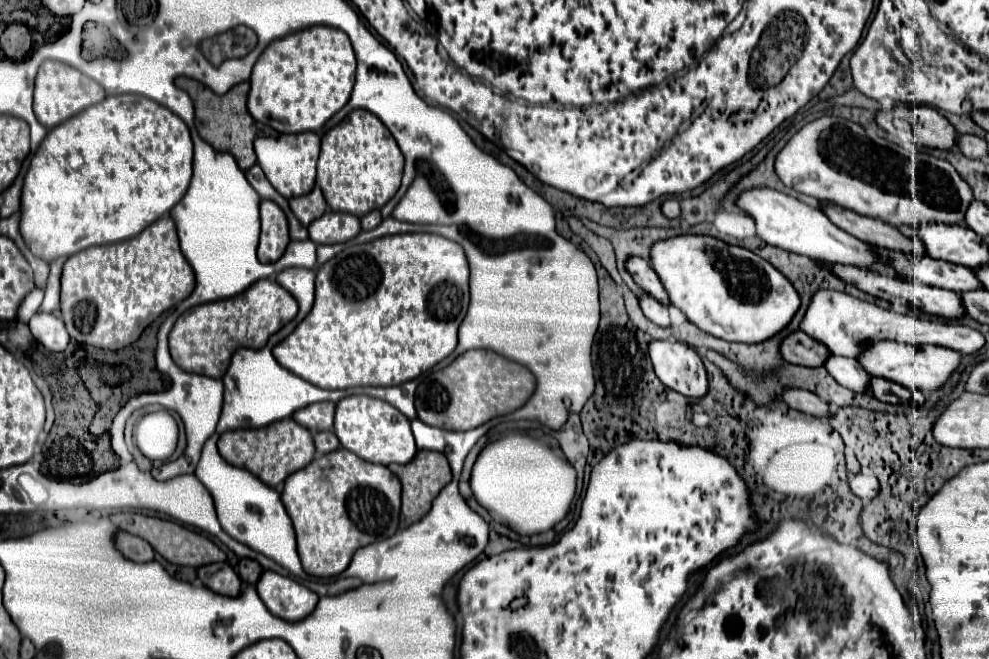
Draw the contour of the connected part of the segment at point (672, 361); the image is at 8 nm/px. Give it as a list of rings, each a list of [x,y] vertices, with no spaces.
[[[651,341],[649,355],[663,385],[693,399],[707,395],[707,371],[695,349],[679,341]]]

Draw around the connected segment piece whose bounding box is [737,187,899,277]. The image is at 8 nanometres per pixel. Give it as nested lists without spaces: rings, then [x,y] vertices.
[[[751,189],[741,193],[741,197],[737,199],[737,205],[747,211],[755,223],[757,223],[757,235],[775,247],[799,253],[799,255],[807,255],[815,261],[823,261],[823,263],[839,263],[839,265],[851,265],[851,267],[859,267],[859,269],[869,269],[869,271],[879,271],[881,275],[887,277],[899,277],[895,273],[893,267],[889,267],[881,255],[877,255],[871,245],[859,241],[857,237],[849,235],[847,231],[839,229],[835,223],[829,221],[829,217],[801,201],[797,201],[795,197],[789,197],[785,193],[779,193],[775,189]]]

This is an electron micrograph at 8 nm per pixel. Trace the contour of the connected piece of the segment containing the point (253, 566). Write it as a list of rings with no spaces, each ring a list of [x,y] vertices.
[[[241,559],[239,561],[239,577],[247,585],[255,585],[263,573],[263,567],[253,559]]]

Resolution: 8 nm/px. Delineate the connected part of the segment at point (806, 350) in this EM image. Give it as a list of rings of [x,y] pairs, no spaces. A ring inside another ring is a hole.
[[[795,331],[781,343],[781,355],[791,365],[803,365],[803,367],[821,367],[829,359],[827,345],[819,343],[817,339],[811,339],[803,331]]]

